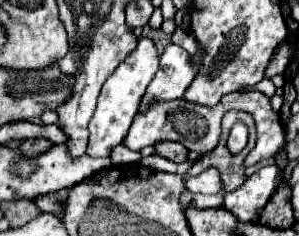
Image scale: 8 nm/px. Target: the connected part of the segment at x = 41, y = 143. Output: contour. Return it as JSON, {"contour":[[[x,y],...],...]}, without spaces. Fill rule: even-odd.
{"contour":[[[29,138],[29,140],[23,140],[23,142],[21,142],[19,150],[21,150],[25,156],[33,158],[33,156],[37,156],[41,150],[45,152],[49,146],[53,146],[53,142],[47,140],[47,138]]]}

